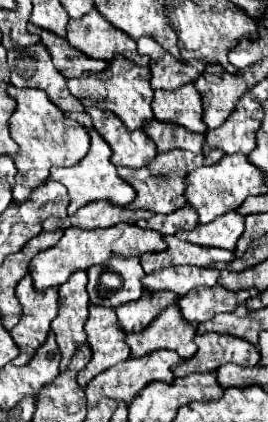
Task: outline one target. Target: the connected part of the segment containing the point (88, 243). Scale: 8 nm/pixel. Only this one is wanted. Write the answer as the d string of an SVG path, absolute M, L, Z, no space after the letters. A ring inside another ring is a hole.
M119 223L115 227L107 229L67 229L63 237L53 245L51 249L45 249L37 253L29 263L29 275L33 277L33 287L37 291L45 291L49 287L63 285L75 271L85 271L91 265L103 265L111 257L117 259L129 259L129 257L141 257L143 253L157 253L167 249L163 237L155 233L153 229L141 229L137 225Z

